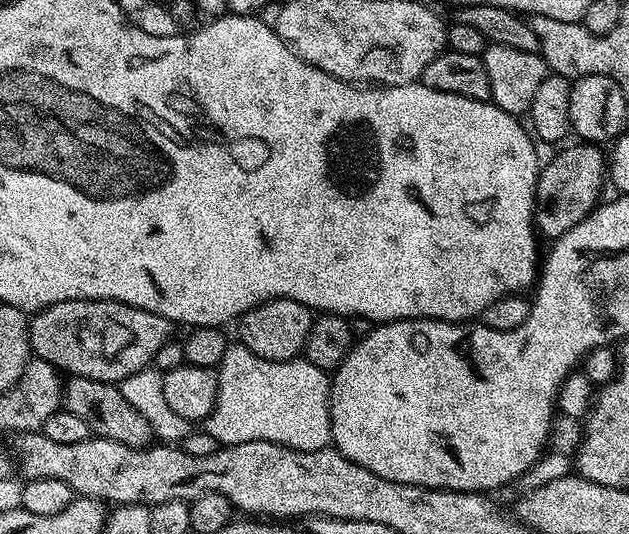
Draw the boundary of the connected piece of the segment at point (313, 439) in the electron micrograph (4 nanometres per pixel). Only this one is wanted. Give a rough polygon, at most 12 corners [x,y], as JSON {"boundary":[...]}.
{"boundary":[[260,359],[218,366],[219,446],[331,444],[327,370]]}

